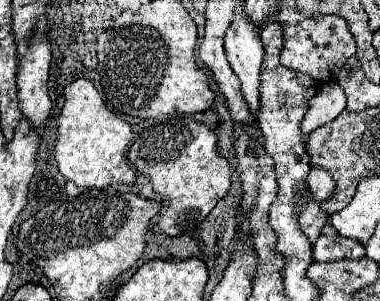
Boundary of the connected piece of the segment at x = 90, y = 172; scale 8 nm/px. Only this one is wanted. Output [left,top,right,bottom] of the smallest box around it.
[55,78,135,189]

